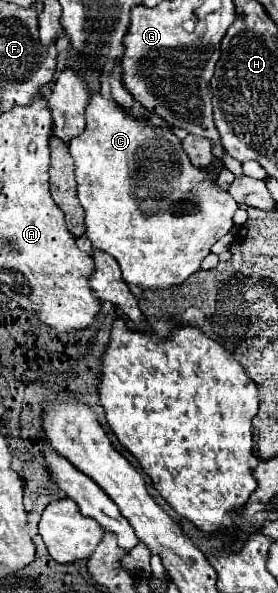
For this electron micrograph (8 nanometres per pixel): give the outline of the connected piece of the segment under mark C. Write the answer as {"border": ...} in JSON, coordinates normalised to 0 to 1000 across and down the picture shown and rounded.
{"border":[[[331,159],[331,169],[309,182],[309,216],[281,233],[259,233],[252,243],[252,260],[266,266],[266,280],[273,280],[273,307],[281,307],[281,334],[295,341],[295,351],[309,358],[309,398],[324,401],[338,418],[360,418],[374,425],[388,425],[396,432],[410,432],[439,452],[439,469],[446,476],[489,479],[504,486],[547,486],[547,489],[583,489],[583,486],[612,486],[626,479],[655,479],[683,462],[698,462],[719,452],[719,442],[741,428],[755,428],[755,418],[806,398],[820,395],[820,388],[835,384],[835,364],[856,351],[849,337],[784,314],[777,300],[741,287],[741,283],[712,283],[683,273],[676,260],[662,256],[655,236],[619,223],[619,216],[604,209],[590,212],[554,212],[532,199],[489,199],[475,192],[460,192],[432,175],[417,175],[410,169],[374,165],[367,159]]]}

